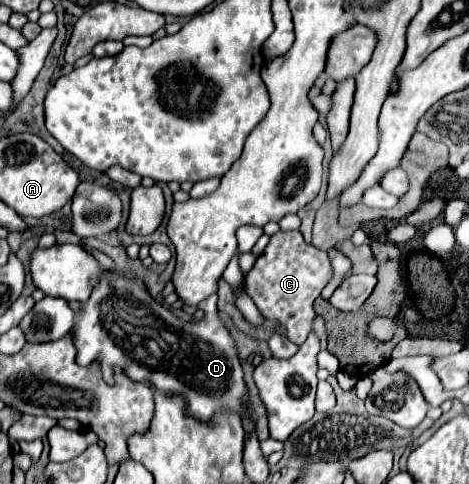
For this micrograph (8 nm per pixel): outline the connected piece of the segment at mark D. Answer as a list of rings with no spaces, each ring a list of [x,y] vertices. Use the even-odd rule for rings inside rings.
[[[101,273],[99,285],[93,289],[93,297],[83,305],[81,319],[75,323],[75,347],[77,347],[77,363],[89,365],[93,361],[101,361],[103,379],[113,383],[113,367],[119,365],[133,381],[149,381],[159,391],[181,393],[189,401],[189,415],[207,421],[217,409],[231,409],[241,415],[245,397],[243,369],[235,349],[235,343],[229,331],[223,327],[217,315],[217,295],[207,297],[199,303],[205,311],[205,319],[199,323],[185,323],[177,319],[167,307],[159,305],[149,297],[145,287],[139,281],[127,279],[123,273]]]

